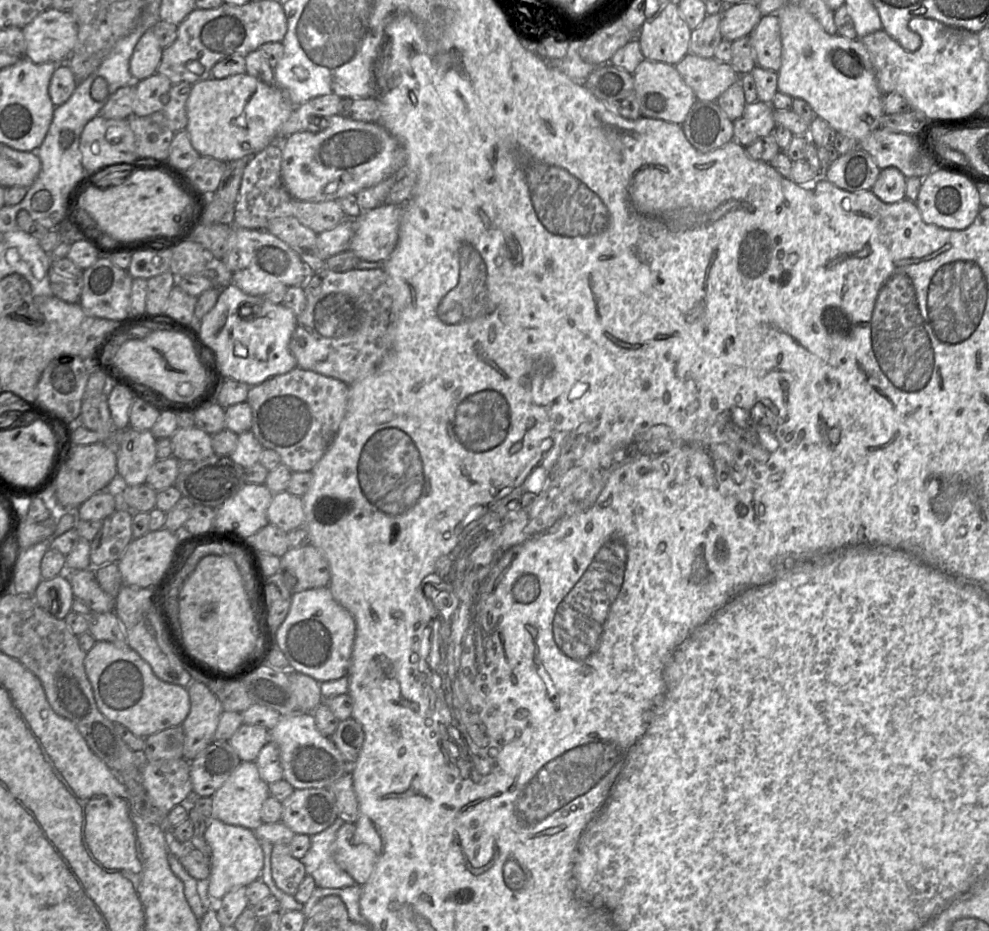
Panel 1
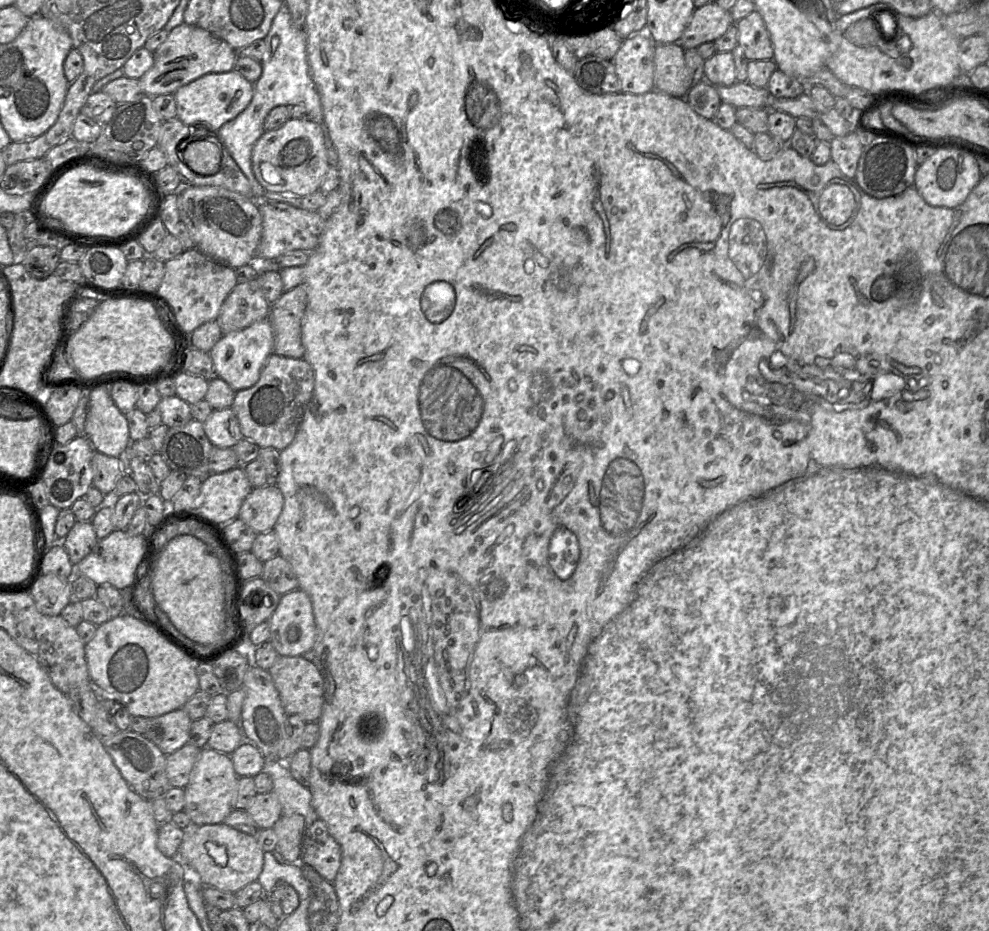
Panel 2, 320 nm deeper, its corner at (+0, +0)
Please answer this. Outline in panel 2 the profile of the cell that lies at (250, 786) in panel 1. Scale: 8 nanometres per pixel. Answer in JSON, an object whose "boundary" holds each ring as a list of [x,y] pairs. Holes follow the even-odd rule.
{"boundary":[[[205,746],[191,771],[185,791],[184,812],[189,816],[192,826],[220,824],[235,809],[238,775],[234,770],[230,755]]]}

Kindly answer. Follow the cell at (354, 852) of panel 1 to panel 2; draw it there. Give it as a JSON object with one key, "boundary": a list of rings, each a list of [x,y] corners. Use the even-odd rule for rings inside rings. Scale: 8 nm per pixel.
{"boundary":[[[318,818],[306,827],[301,852],[301,863],[313,867],[325,880],[333,882],[341,865],[342,852],[329,833],[326,823]]]}

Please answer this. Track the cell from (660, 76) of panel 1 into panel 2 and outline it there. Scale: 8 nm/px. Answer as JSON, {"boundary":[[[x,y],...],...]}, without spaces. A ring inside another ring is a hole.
{"boundary":[[[646,33],[623,39],[611,60],[621,92],[644,94],[654,89],[654,51],[655,43]]]}

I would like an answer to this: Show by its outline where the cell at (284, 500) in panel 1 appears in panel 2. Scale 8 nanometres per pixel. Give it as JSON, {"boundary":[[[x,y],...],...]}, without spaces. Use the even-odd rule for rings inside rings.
{"boundary":[[[276,485],[254,487],[243,501],[238,517],[256,533],[271,531],[284,506],[284,497]]]}

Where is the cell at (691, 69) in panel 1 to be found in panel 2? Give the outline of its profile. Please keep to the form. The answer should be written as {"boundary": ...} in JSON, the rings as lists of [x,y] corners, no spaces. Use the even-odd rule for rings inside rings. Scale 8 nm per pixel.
{"boundary":[[[679,43],[655,44],[654,89],[685,98],[692,80],[685,63],[685,49]]]}

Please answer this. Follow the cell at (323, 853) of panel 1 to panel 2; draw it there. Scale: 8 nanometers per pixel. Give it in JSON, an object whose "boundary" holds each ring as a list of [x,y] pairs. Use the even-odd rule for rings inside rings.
{"boundary":[[[266,760],[262,771],[271,777],[272,791],[277,795],[284,815],[302,815],[306,827],[318,819],[312,805],[311,791],[294,779],[285,762]]]}

